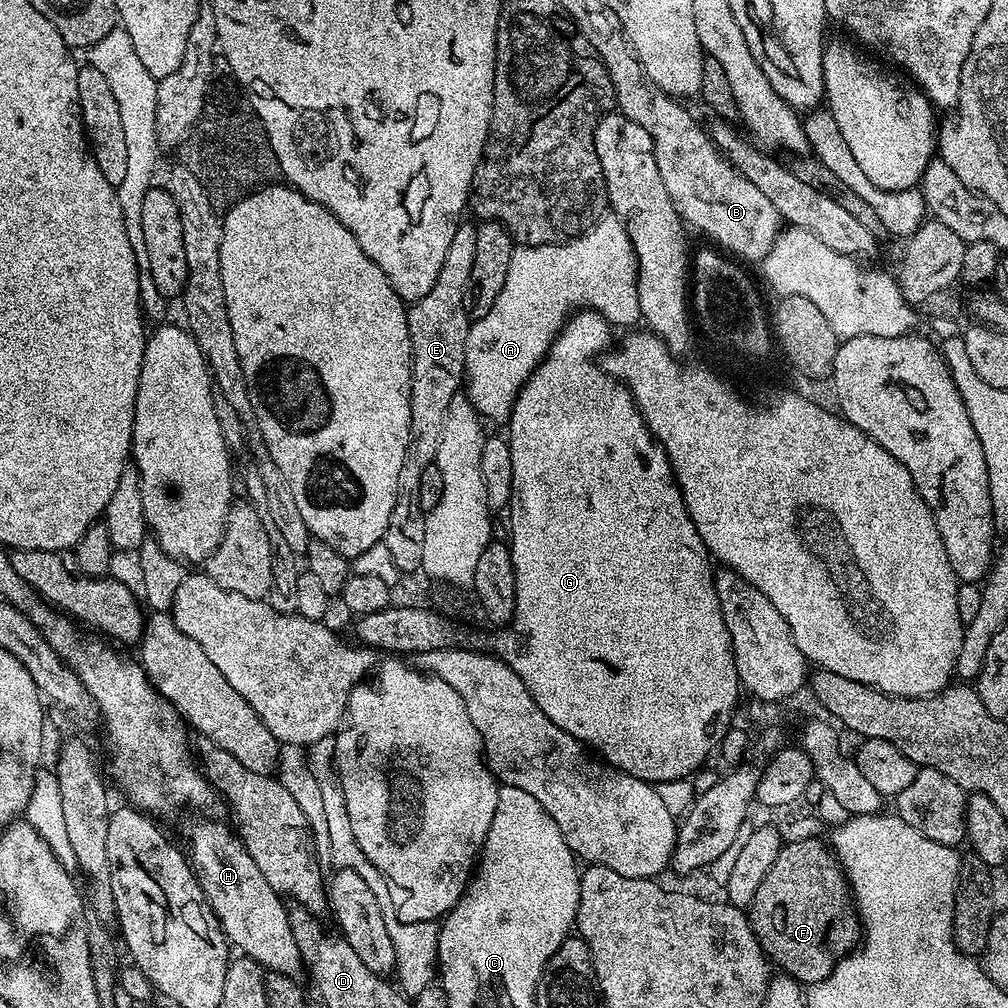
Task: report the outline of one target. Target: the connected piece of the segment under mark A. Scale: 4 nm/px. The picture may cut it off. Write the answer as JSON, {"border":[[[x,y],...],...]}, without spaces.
{"border":[[[615,214],[601,216],[600,221],[593,224],[588,231],[559,244],[522,244],[513,247],[510,266],[506,269],[506,282],[502,282],[502,290],[498,298],[494,298],[494,306],[490,306],[484,316],[477,316],[469,323],[464,339],[466,394],[485,421],[507,421],[516,395],[531,378],[536,367],[544,361],[569,316],[577,310],[599,312],[612,326],[632,324],[641,319],[636,255],[624,228],[624,221]]]}

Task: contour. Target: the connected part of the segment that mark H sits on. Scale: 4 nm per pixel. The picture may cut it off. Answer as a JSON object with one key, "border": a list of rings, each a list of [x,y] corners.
{"border":[[[218,822],[196,824],[190,832],[188,857],[200,889],[203,890],[208,904],[219,918],[220,926],[229,943],[235,949],[237,947],[236,950],[241,955],[258,962],[265,971],[281,976],[298,975],[297,973],[303,969],[303,960],[294,939],[293,928],[290,926],[289,909],[287,905],[284,906],[285,901],[280,893],[276,892],[263,877],[262,870],[255,865],[254,858],[250,857],[239,837],[229,827],[227,829]]]}

